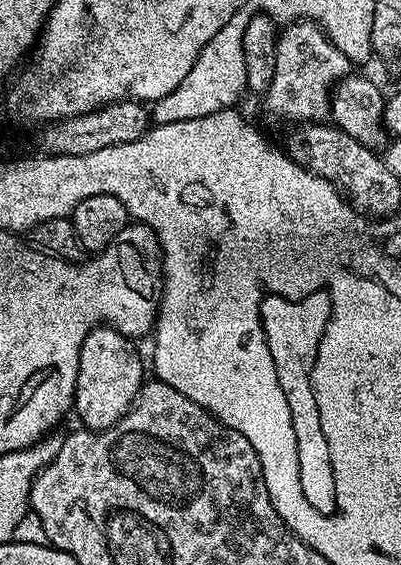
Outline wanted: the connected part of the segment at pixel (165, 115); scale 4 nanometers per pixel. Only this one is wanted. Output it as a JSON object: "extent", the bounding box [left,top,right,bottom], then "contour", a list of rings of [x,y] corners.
{"extent":[151,41,247,125],"contour":[[[244,41],[240,49],[210,49],[206,45],[193,64],[192,71],[180,85],[151,106],[151,120],[157,125],[176,123],[184,119],[203,118],[216,111],[235,106],[242,91],[245,92],[247,81],[247,63],[244,59]]]}

